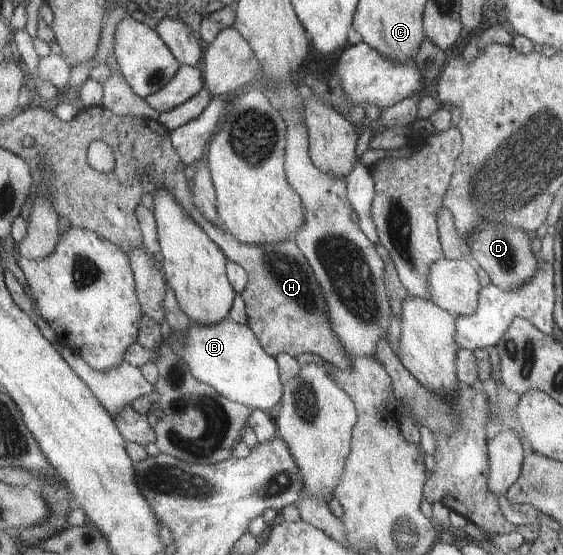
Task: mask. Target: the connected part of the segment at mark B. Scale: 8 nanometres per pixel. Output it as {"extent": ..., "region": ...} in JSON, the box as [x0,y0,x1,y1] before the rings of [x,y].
{"extent":[167,318,284,412],"region":[[[230,318],[209,327],[194,323],[187,333],[171,334],[167,341],[177,353],[177,357],[181,357],[185,364],[191,367],[191,373],[198,381],[211,385],[229,401],[263,412],[273,409],[279,401],[282,402],[284,384],[278,361],[266,352],[248,324],[241,325]]]}

